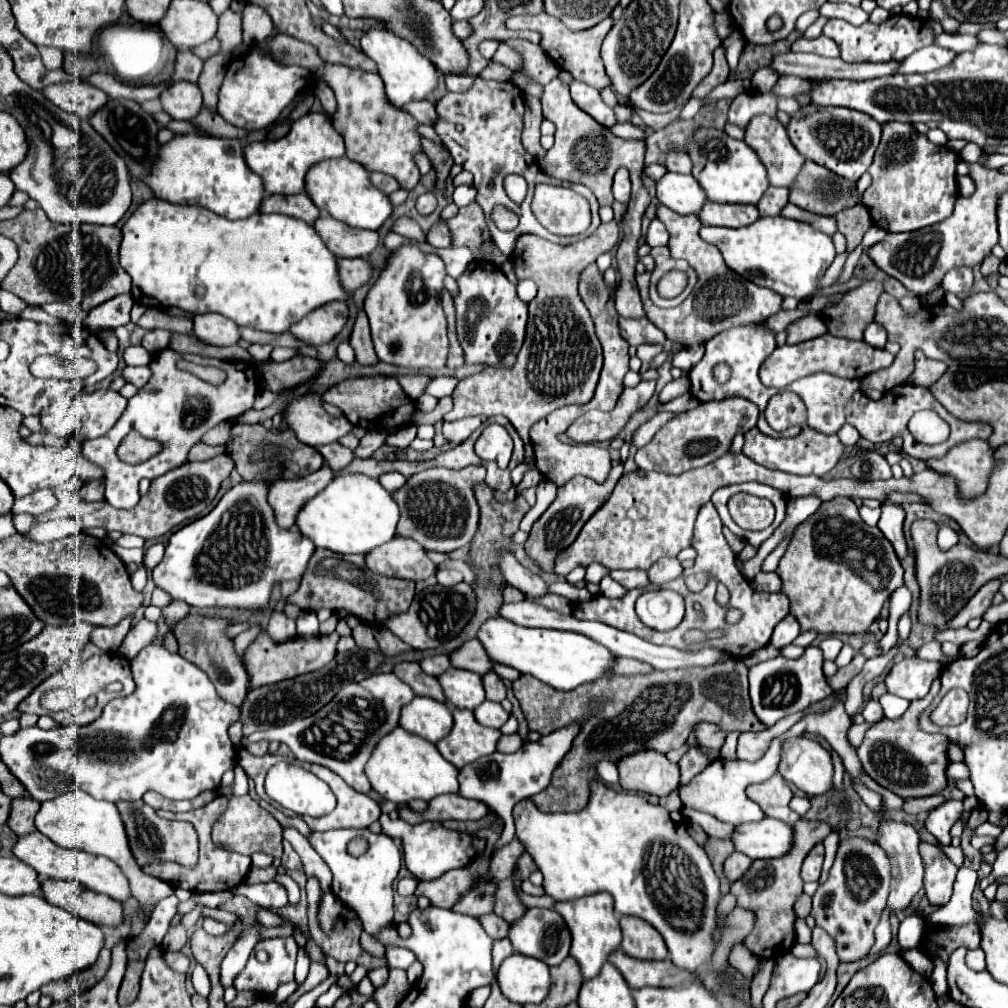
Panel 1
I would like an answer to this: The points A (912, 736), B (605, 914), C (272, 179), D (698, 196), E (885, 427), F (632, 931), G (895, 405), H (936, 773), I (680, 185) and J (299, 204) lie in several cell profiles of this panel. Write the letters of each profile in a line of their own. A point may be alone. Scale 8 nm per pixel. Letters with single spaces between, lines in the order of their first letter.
A H
B
C
D I
E G
F
J

